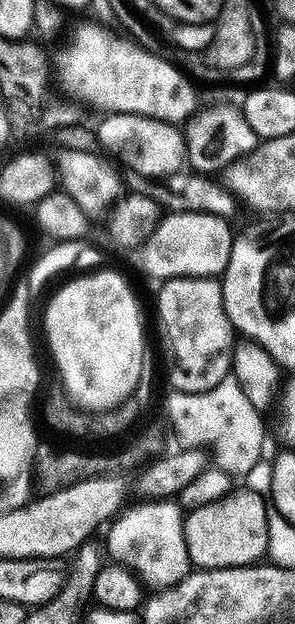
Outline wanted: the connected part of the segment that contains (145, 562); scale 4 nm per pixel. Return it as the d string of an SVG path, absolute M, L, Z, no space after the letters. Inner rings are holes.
M144 498L139 502L133 508L125 507L111 521L107 529L107 555L132 569L149 589L172 588L190 571L184 533L185 509L172 498Z

